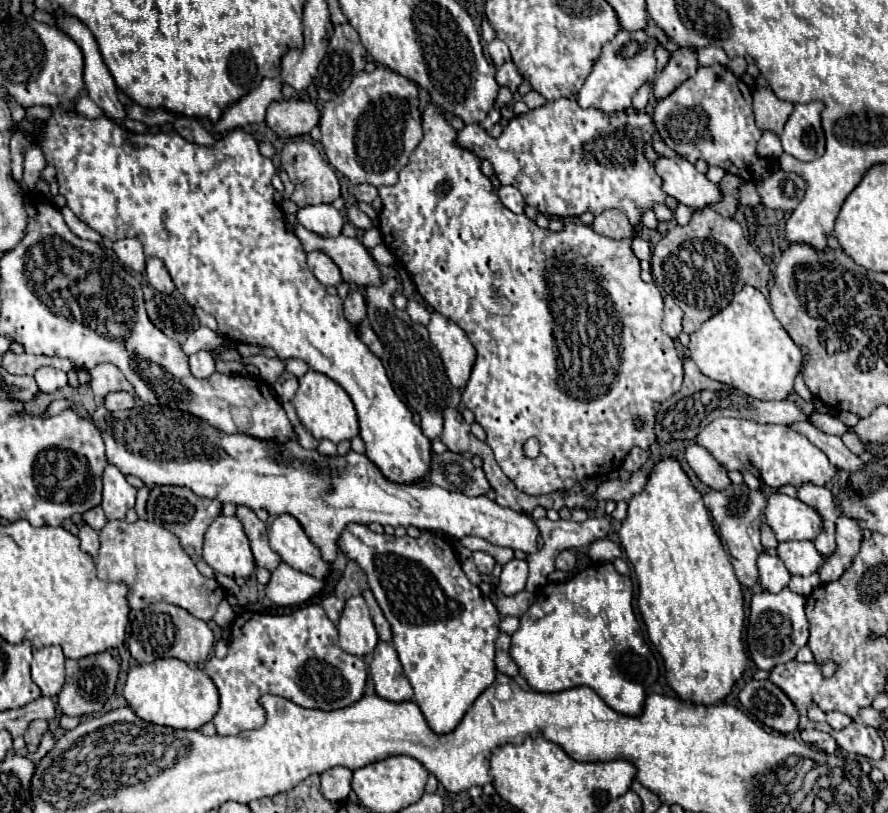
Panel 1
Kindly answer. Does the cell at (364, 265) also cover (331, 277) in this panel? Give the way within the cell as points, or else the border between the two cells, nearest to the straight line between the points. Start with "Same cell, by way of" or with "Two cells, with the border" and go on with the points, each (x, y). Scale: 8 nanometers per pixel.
Two cells, with the border (307, 253), (315, 252), (316, 250), (324, 252), (326, 256), (329, 256), (338, 265), (338, 268), (340, 268), (342, 276), (345, 278), (345, 281)

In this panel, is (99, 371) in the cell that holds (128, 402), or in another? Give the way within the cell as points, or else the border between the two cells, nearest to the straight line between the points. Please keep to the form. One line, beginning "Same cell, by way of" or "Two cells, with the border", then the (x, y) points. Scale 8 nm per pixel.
Two cells, with the border (101, 399), (103, 397), (106, 397), (110, 392), (122, 391), (129, 392), (130, 394), (135, 395)

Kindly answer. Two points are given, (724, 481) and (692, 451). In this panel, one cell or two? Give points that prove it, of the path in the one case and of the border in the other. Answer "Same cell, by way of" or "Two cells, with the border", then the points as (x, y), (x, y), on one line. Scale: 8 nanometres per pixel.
Same cell, by way of (708, 467)

